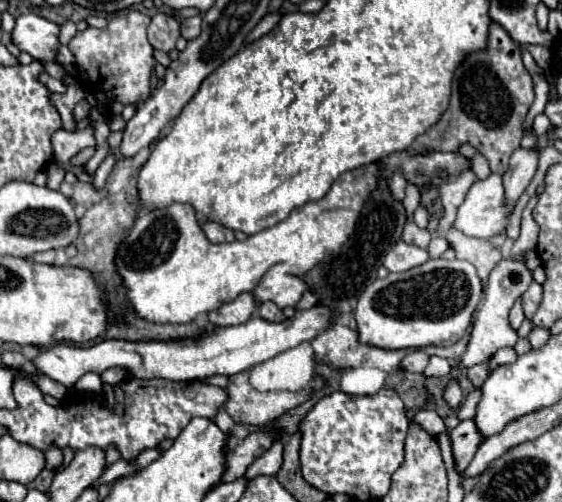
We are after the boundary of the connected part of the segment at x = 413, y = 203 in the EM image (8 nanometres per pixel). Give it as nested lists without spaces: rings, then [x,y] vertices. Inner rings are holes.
[[[409,183],[407,189],[405,189],[405,199],[403,199],[403,205],[405,205],[405,209],[407,209],[407,219],[413,219],[413,211],[415,211],[417,205],[419,205],[419,197],[421,197],[419,187],[413,185],[413,183]]]

